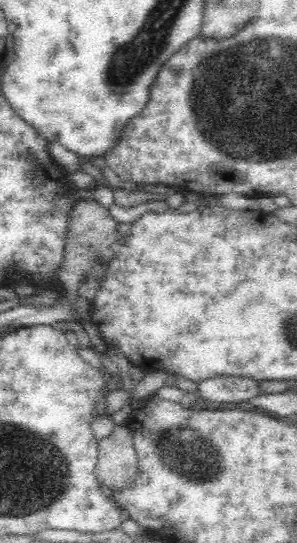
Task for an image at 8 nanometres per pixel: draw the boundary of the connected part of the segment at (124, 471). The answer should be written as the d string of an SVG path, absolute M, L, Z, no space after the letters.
M115 425L109 437L97 441L98 459L94 467L96 482L105 490L118 489L136 469L136 452L124 425Z

